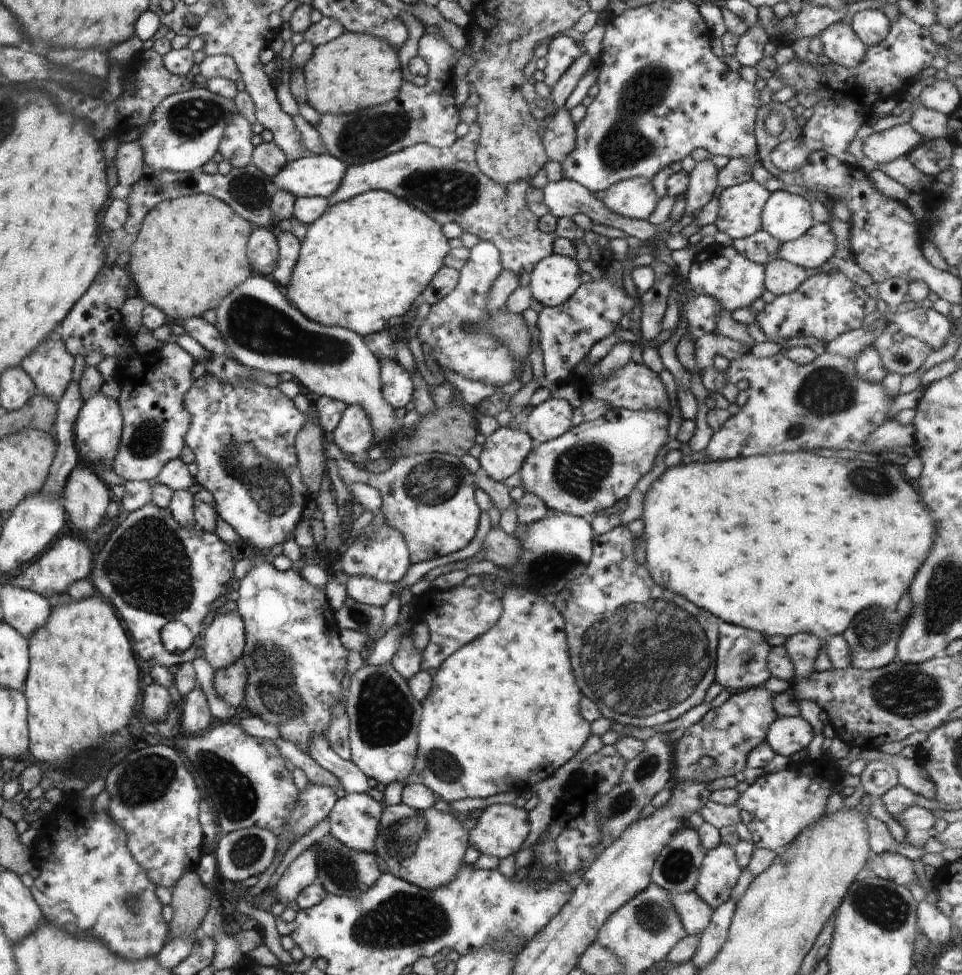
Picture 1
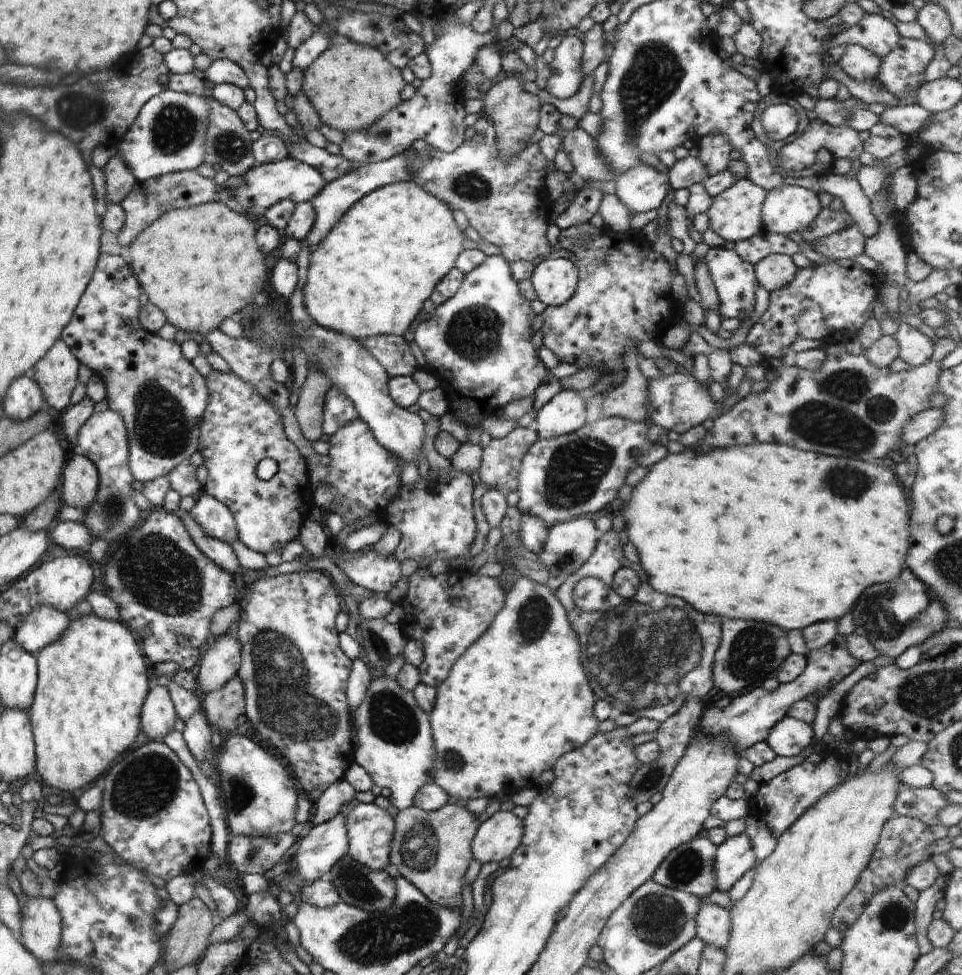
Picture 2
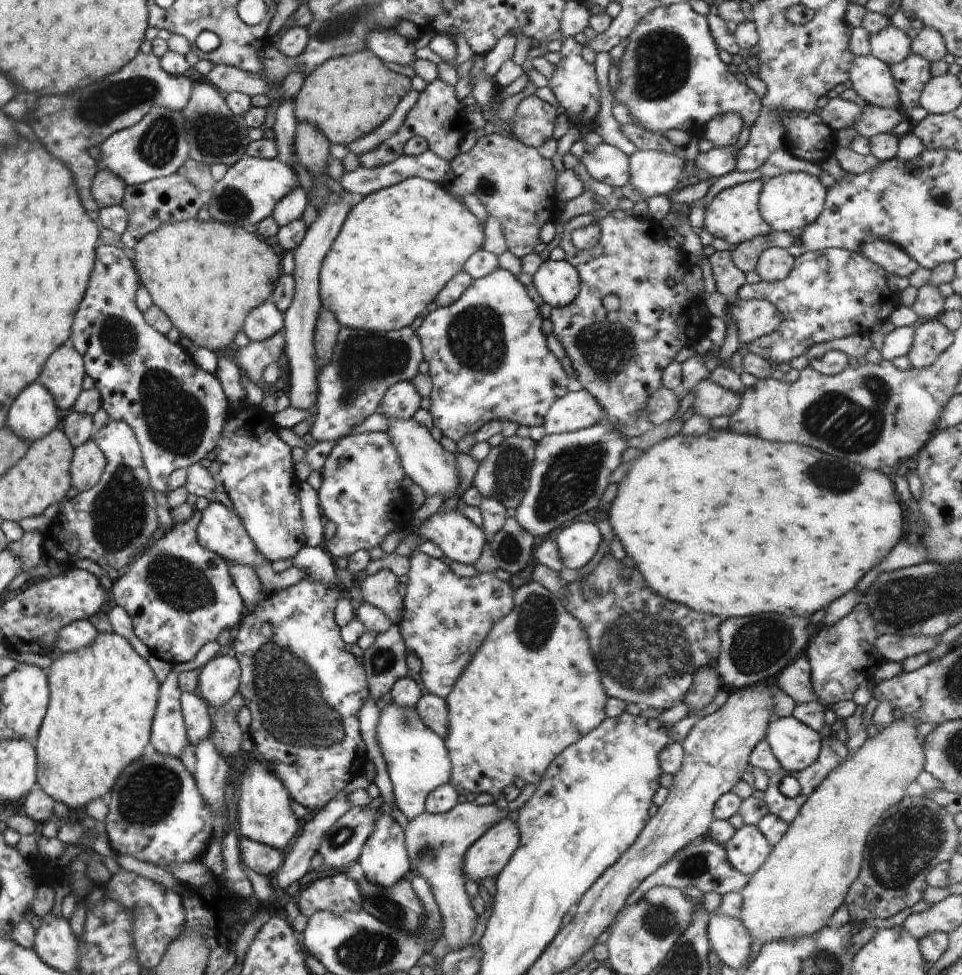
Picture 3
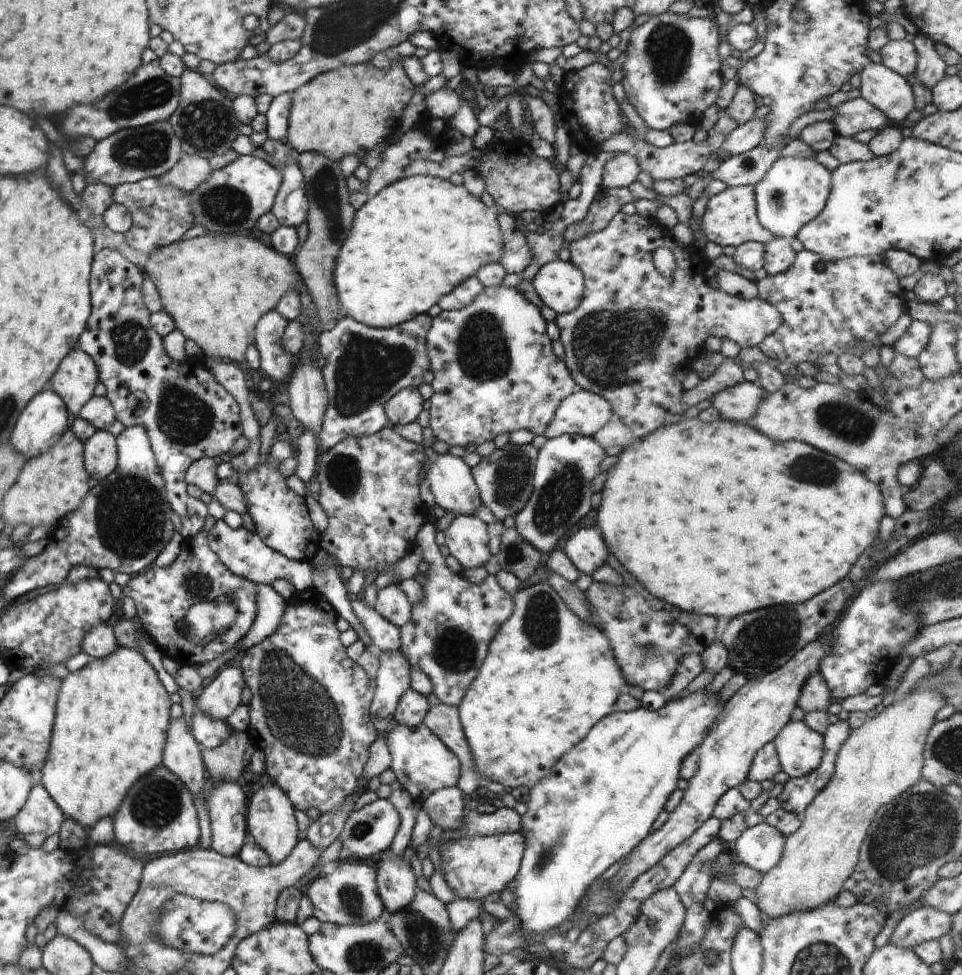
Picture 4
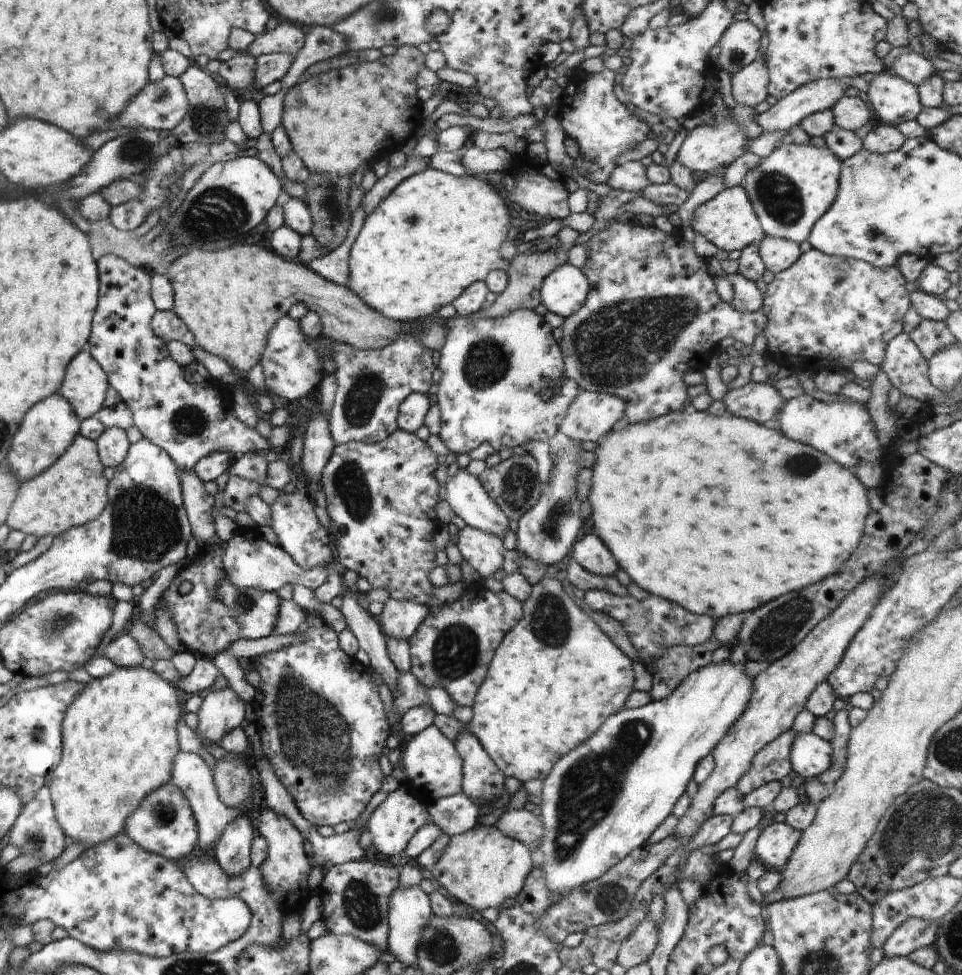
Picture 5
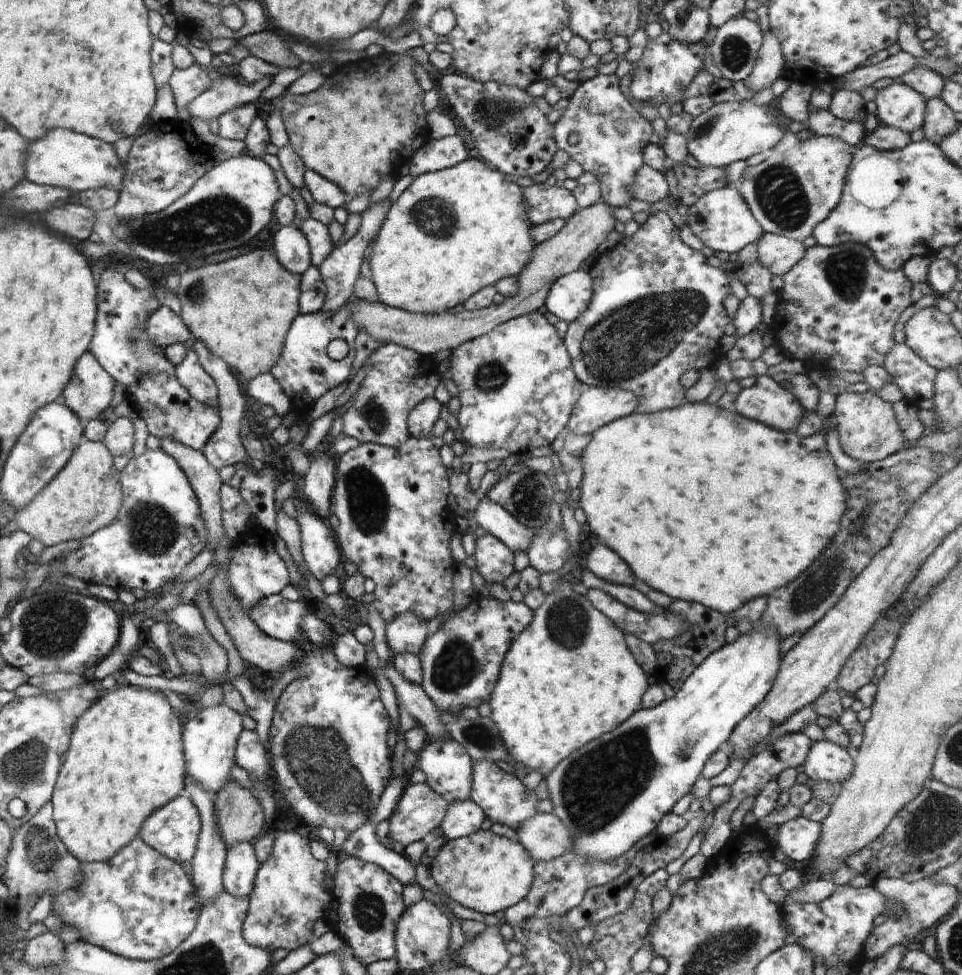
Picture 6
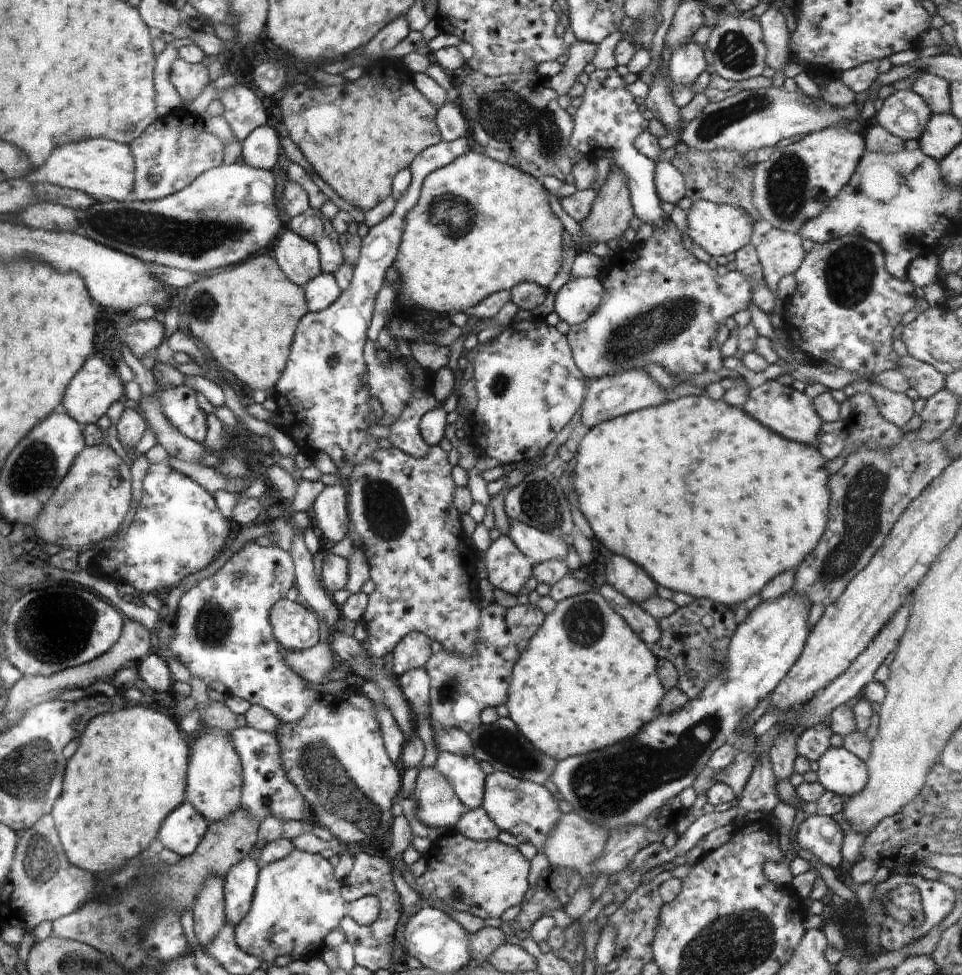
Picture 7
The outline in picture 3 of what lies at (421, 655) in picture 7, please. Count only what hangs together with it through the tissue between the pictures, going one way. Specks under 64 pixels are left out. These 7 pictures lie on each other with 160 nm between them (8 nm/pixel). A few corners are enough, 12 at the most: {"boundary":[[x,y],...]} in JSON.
{"boundary":[[381,569],[358,583],[362,602],[400,624],[398,577]]}

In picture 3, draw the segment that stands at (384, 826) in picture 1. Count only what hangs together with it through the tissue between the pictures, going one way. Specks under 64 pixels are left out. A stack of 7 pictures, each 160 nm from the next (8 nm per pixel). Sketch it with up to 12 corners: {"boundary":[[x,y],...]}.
{"boundary":[[494,803],[424,811],[406,827],[409,863],[431,886],[448,952],[478,920],[464,855],[505,819]]}

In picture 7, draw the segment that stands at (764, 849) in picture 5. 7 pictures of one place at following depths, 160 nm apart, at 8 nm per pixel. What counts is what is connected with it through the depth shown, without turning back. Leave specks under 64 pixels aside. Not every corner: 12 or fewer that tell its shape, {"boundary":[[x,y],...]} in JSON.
{"boundary":[[806,815],[798,844],[833,869],[844,833],[824,815]]}

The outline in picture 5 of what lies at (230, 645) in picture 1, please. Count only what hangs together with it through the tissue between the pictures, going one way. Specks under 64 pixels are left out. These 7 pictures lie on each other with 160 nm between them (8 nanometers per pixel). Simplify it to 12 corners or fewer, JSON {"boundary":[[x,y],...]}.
{"boundary":[[230,688],[206,692],[195,730],[210,753],[241,727],[246,703]]}

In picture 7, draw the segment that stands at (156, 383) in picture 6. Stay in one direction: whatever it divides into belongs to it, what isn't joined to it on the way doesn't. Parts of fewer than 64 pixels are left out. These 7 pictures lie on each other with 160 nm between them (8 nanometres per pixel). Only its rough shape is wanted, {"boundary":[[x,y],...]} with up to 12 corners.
{"boundary":[[184,384],[159,388],[165,415],[197,443],[207,433],[196,391]]}

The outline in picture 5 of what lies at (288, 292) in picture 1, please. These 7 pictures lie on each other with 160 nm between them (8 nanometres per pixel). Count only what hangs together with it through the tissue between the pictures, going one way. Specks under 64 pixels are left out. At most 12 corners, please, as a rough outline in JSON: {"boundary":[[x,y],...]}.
{"boundary":[[410,175],[350,249],[387,319],[431,317],[515,236],[486,177]]}

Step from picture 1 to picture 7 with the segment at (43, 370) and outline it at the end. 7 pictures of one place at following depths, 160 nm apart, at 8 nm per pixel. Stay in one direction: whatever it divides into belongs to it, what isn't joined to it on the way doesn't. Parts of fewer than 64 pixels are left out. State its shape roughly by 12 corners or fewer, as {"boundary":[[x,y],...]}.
{"boundary":[[100,358],[74,375],[63,410],[96,425],[124,386]]}

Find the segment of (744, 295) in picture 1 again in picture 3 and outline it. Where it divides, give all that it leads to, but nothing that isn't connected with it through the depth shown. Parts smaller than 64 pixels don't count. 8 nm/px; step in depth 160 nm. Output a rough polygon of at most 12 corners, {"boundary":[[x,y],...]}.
{"boundary":[[731,251],[709,256],[716,290],[734,304],[745,272]]}

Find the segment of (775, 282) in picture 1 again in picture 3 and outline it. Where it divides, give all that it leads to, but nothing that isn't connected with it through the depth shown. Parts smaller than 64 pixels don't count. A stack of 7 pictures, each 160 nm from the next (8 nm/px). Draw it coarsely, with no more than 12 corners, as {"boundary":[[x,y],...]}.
{"boundary":[[770,247],[755,271],[769,283],[784,280],[794,266],[788,249]]}

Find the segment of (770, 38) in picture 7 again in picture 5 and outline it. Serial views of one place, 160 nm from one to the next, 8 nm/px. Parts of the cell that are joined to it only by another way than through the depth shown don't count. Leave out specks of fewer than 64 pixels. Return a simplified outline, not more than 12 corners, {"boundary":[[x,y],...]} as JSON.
{"boundary":[[757,57],[732,76],[737,104],[769,98],[769,68]]}

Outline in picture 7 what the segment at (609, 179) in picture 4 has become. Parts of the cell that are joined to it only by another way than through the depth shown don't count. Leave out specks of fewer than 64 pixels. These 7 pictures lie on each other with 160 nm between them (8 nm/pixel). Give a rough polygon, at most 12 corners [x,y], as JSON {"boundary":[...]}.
{"boundary":[[671,162],[655,163],[662,202],[685,197],[684,175]]}

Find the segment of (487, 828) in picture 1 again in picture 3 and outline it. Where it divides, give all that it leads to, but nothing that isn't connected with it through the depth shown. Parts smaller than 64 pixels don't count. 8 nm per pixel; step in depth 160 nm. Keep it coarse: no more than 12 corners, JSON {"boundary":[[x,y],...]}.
{"boundary":[[506,817],[475,840],[463,874],[480,884],[497,877],[519,845]]}

